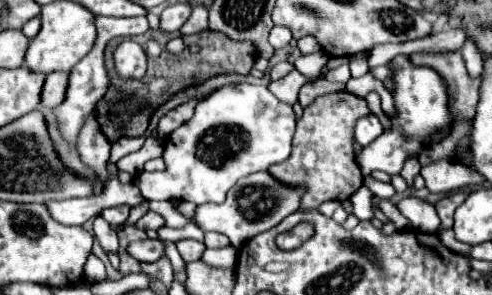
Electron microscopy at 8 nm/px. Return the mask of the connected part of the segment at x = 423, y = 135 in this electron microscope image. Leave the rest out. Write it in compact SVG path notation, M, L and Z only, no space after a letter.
M395 57L391 61L391 67L395 67L397 89L393 93L393 99L399 115L391 119L391 131L385 131L379 139L375 139L357 155L357 165L363 177L371 177L373 171L385 171L387 175L397 175L407 155L423 151L429 145L429 139L435 131L439 129L445 131L449 127L451 113L447 109L447 95L441 77L427 67L409 65L407 57Z

